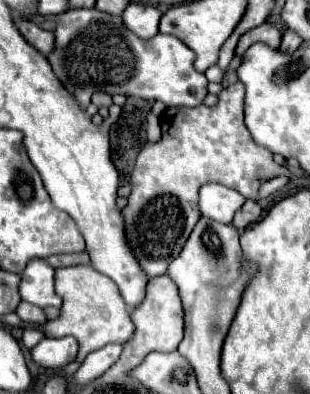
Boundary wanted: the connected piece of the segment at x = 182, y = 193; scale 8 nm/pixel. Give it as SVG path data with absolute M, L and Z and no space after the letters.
M235 82L227 86L219 94L219 104L215 108L197 106L197 108L169 108L163 114L163 138L157 144L145 144L143 150L137 156L135 170L131 174L133 192L129 196L129 204L123 208L125 228L127 228L127 240L129 246L135 250L135 256L139 258L139 264L143 270L147 270L147 276L161 276L167 272L169 264L179 256L183 250L193 226L197 224L201 212L199 212L199 188L207 182L219 182L225 184L239 194L243 194L249 200L257 200L259 188L263 182L285 176L287 170L279 164L275 164L273 154L255 144L251 138L245 122L243 122L243 100L245 100L245 86L243 82Z

